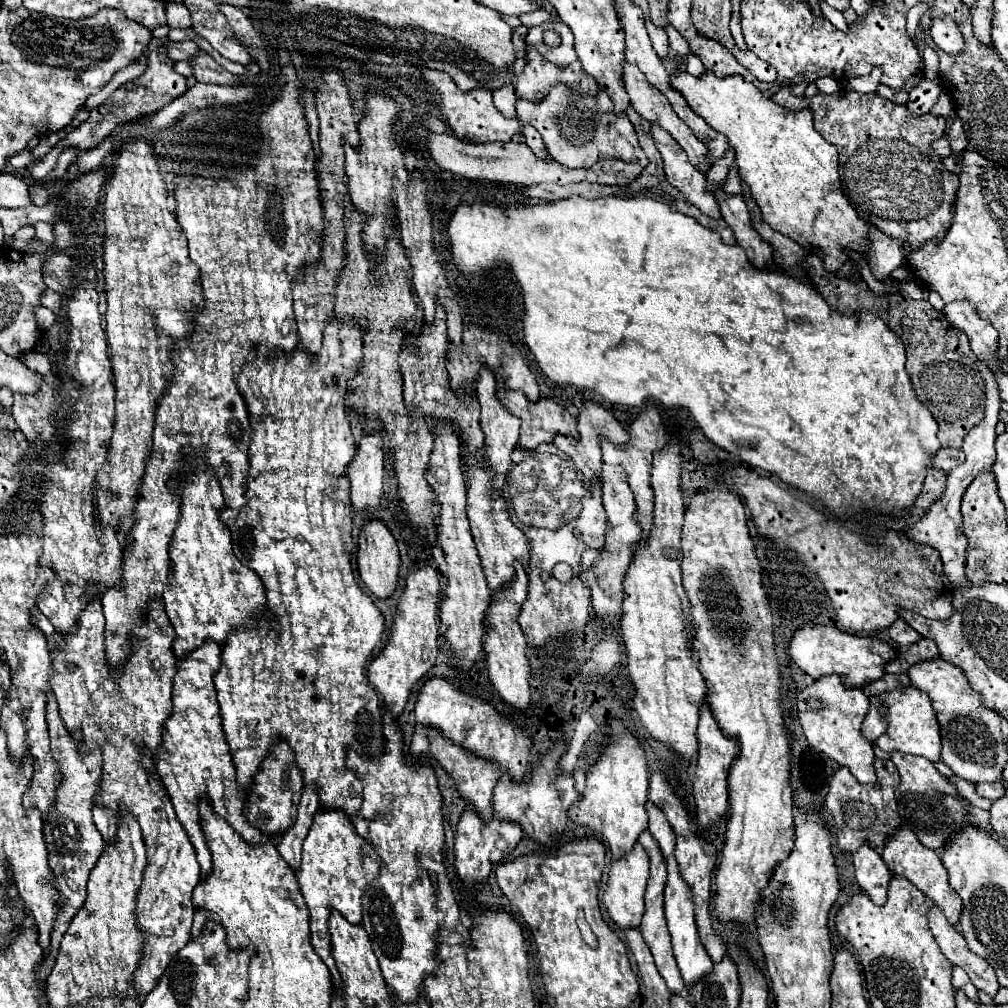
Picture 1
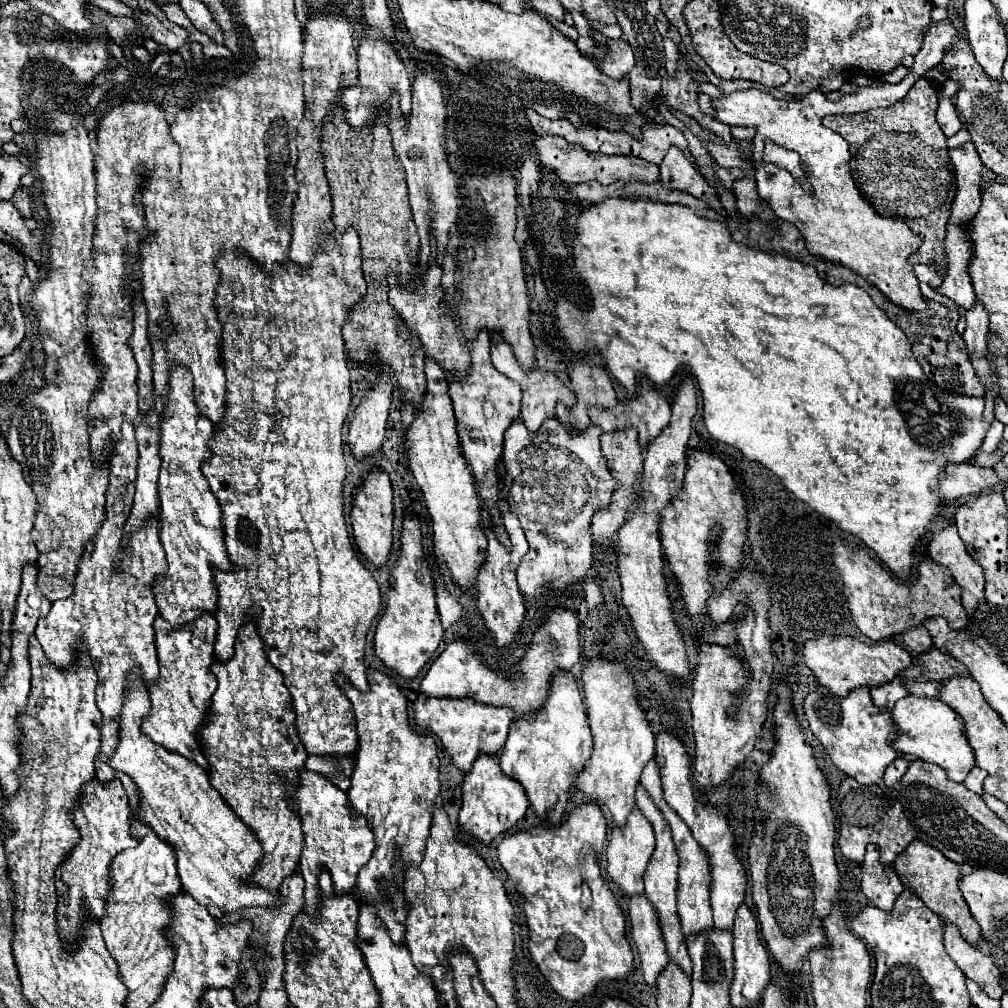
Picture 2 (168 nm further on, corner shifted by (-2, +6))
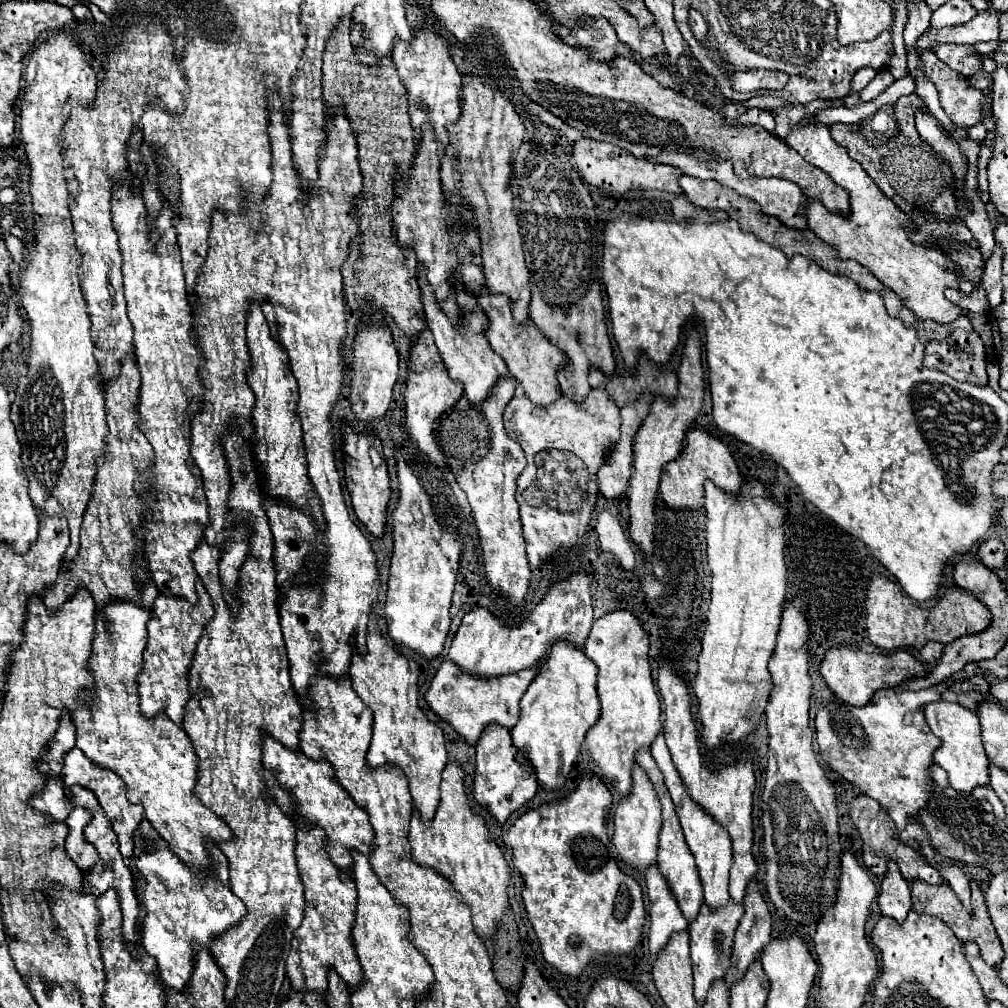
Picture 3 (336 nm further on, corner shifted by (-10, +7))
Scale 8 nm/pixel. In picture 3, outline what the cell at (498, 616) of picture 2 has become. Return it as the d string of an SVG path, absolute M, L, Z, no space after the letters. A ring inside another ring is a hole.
M501 376L483 404L471 404L465 396L459 398L453 408L435 420L435 440L471 504L491 588L509 596L513 604L521 604L531 576L515 502L515 482L525 470L525 454L503 426L503 412L515 394L515 388L517 380L513 376Z

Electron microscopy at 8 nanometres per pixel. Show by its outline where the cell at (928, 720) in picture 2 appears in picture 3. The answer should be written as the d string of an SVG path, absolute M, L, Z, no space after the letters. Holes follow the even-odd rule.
M939 700L925 706L925 720L931 732L943 740L941 748L935 752L935 762L949 774L951 788L971 794L971 790L977 786L989 786L989 760L981 742L981 726L977 714L973 714L957 702Z

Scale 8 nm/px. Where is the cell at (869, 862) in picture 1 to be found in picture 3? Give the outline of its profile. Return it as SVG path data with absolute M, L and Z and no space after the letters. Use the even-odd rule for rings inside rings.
M897 864L889 866L885 878L881 880L879 910L881 910L883 916L895 918L899 924L907 918L907 912L911 910L909 882L901 876Z

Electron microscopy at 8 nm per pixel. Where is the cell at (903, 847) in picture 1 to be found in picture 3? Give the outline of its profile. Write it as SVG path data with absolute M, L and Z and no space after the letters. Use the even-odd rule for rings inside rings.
M915 880L911 882L911 894L913 894L913 910L919 912L919 914L931 914L931 916L937 916L939 920L943 920L951 930L953 934L961 940L961 942L975 942L981 950L981 958L997 968L1003 960L1003 948L1001 948L1001 940L991 924L991 918L989 918L989 912L987 912L987 906L985 906L985 898L983 898L983 892L979 886L975 886L971 890L971 900L973 900L973 914L969 914L961 900L955 896L955 892L947 886L947 884L941 884L941 886L931 886L931 884L925 884L921 880Z

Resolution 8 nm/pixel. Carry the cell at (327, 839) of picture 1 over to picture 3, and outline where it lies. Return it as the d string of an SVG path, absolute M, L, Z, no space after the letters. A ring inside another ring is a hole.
M265 736L263 738L263 766L269 770L275 770L277 780L293 792L297 800L297 814L299 820L317 824L325 830L325 850L329 858L335 862L337 868L349 870L353 866L351 850L359 850L361 854L369 856L373 850L373 828L369 824L369 816L365 810L361 810L351 796L343 790L343 786L337 782L335 770L327 760L311 760L303 756L303 752L295 752L279 744L275 738Z

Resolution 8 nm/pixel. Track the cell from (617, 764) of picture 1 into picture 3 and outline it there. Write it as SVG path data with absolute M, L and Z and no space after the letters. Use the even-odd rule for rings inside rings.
M613 610L595 620L583 652L599 668L597 696L601 702L599 720L585 736L587 750L603 776L625 796L631 790L635 752L643 746L651 746L657 736L655 732L661 728L661 704L649 668L649 638L629 610Z

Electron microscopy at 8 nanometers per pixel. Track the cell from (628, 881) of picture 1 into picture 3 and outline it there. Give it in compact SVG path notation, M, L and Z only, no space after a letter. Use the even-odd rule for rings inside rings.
M637 764L633 768L631 792L619 800L613 820L615 820L613 844L619 850L623 862L637 868L639 872L645 872L647 866L653 864L657 858L659 830L661 830L661 804L659 804L659 796L655 794L651 780L647 780L647 774Z

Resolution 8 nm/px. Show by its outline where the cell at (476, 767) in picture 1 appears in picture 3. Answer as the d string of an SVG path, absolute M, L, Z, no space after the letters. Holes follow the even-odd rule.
M445 656L431 682L431 688L425 694L425 700L437 716L447 720L467 742L475 744L487 724L501 724L505 728L513 728L517 724L519 700L537 672L539 668L525 668L525 672L511 672L507 676L479 680L479 676L467 676L463 668L455 668L455 662Z

